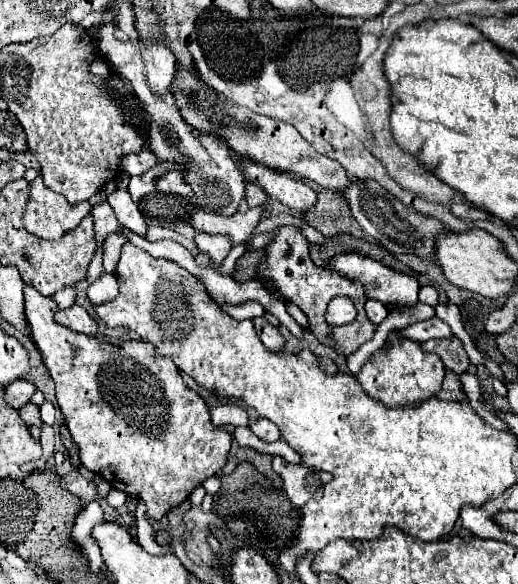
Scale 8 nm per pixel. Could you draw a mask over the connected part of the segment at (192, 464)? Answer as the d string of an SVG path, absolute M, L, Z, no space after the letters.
M25 285L25 317L31 325L31 337L55 381L57 401L71 437L79 445L83 467L105 477L111 487L141 499L147 505L147 517L161 521L173 507L187 501L195 487L225 467L233 441L231 435L211 423L203 397L185 385L177 365L169 357L155 355L151 343L123 341L111 345L57 323L55 311L57 305L51 297L43 297L37 289Z

